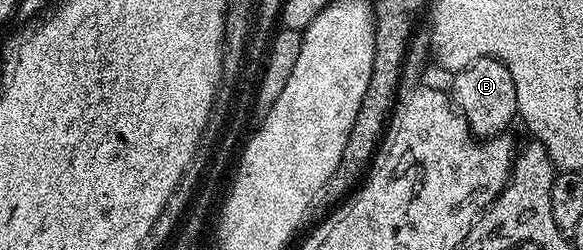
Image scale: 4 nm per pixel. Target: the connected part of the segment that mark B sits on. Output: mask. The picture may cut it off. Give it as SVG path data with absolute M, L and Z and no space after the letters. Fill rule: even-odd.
M475 58L473 59L473 62L471 64L467 64L464 68L461 70L456 71L452 75L453 78L453 90L451 89L451 101L456 107L456 109L461 111L461 114L463 115L466 120L469 121L469 128L473 131L474 135L478 139L484 140L486 138L495 138L501 135L504 135L506 133L505 130L509 126L509 121L512 120L512 118L516 119L518 117L517 112L517 101L515 100L515 80L511 80L511 72L501 63L500 58Z

